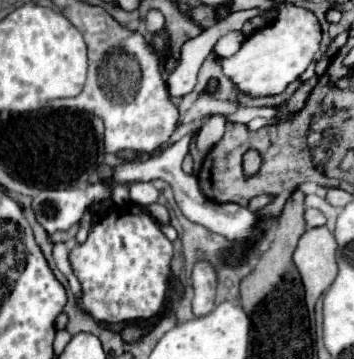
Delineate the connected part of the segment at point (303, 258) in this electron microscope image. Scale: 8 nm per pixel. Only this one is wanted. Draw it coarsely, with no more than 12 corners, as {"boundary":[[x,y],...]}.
{"boundary":[[307,228],[293,262],[305,304],[337,276],[337,242],[325,228]]}

